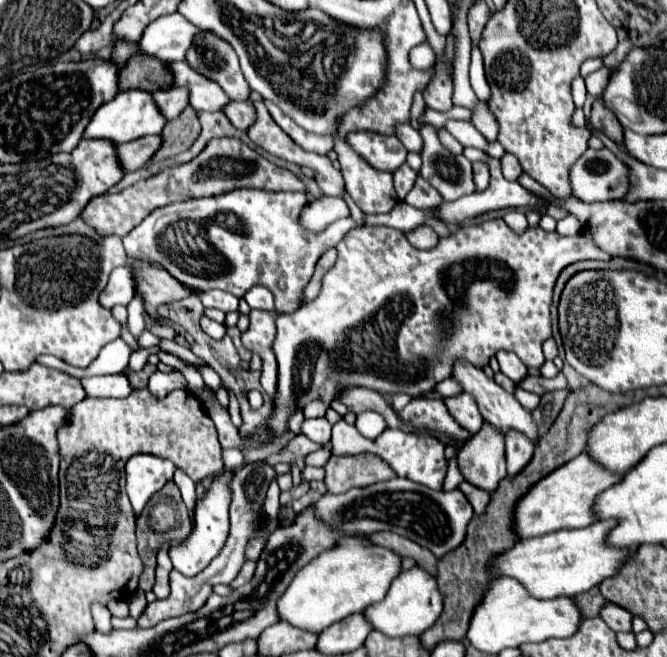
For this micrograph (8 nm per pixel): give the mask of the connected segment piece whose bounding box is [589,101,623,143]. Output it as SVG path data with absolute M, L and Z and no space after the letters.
M601 101L593 103L593 111L591 111L591 117L589 117L589 123L591 123L593 129L605 133L611 141L615 141L615 143L623 141L621 125L617 125L617 119L609 113L609 109L605 109L601 105Z

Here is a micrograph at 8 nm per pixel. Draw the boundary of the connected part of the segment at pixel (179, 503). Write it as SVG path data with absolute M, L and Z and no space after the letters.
M171 481L165 485L159 493L151 497L151 501L145 505L143 513L137 517L137 543L139 543L139 557L145 565L143 575L139 577L139 589L141 591L151 591L155 585L155 565L157 565L157 549L169 541L169 539L185 539L191 533L189 527L189 515L185 509L185 503L179 495L177 485Z

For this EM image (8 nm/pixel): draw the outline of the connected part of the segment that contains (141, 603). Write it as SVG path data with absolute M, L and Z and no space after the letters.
M137 591L135 593L135 597L133 597L133 601L131 601L131 605L129 605L129 615L133 617L133 619L137 619L139 617L139 613L143 611L143 607L145 607L145 593L141 593L141 591Z

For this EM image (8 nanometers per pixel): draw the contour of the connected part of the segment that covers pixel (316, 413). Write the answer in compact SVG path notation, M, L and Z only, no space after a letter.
M311 401L303 409L305 417L325 417L325 411L327 411L327 405L323 401Z

